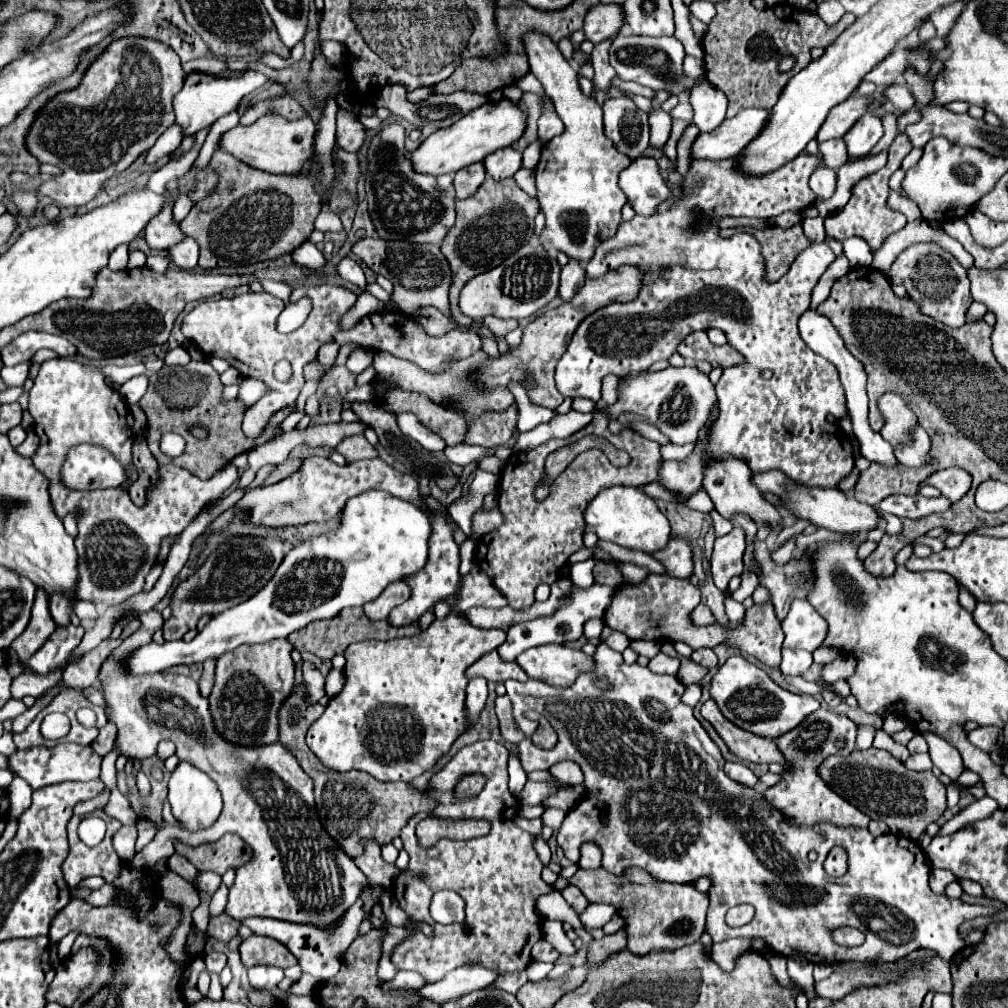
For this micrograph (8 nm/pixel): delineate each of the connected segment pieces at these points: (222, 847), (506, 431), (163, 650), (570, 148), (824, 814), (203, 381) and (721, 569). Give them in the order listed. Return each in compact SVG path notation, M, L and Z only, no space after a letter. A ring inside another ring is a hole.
M225 834L217 842L201 844L197 848L175 840L175 852L185 856L199 872L213 870L217 874L225 874L229 868L239 868L253 856L253 850L247 844L241 844L241 838L235 834Z
M513 404L503 414L487 412L481 416L467 416L467 420L469 420L469 432L465 444L493 448L499 444L507 444L511 440L511 434L517 426L517 408Z
M369 490L353 496L345 506L337 530L291 548L273 580L269 580L257 596L237 608L213 616L191 642L171 640L165 644L151 642L141 646L127 660L129 672L161 672L175 664L195 664L205 662L207 658L217 660L239 644L287 638L291 632L305 628L309 622L333 618L349 606L363 606L365 602L377 598L387 584L403 580L425 566L429 534L431 524L421 508L415 508L413 504L383 490Z
M537 32L525 34L525 46L531 72L543 84L565 124L563 134L543 146L541 160L535 168L537 200L547 218L545 228L537 238L541 246L559 248L575 260L589 262L595 248L613 236L621 224L621 208L627 200L617 186L617 174L627 168L631 160L603 134L601 106L595 98L581 92L577 72L563 58L559 48L547 36Z
M819 708L817 712L809 714L793 732L787 732L785 736L779 736L775 742L785 754L785 758L793 764L793 770L783 772L783 780L777 786L771 786L763 792L765 800L777 808L789 822L799 824L799 826L813 826L819 822L831 822L835 826L857 826L857 828L867 828L869 816L863 814L859 808L851 806L847 800L841 800L819 776L817 776L817 764L829 756L829 754L839 754L847 756L855 748L855 736L857 736L857 726L855 722L845 716L837 714L827 708Z
M191 360L187 366L163 366L159 372L153 372L149 376L149 390L141 398L139 406L147 414L147 444L159 464L177 464L201 478L207 478L225 464L229 464L237 454L249 452L253 446L259 446L261 440L247 438L241 430L241 420L247 406L239 400L221 402L221 392L223 384L219 380L219 374L211 368L207 360ZM193 424L205 426L207 438L193 440L193 434L189 432ZM165 432L177 432L185 438L187 448L181 456L171 458L161 452L159 440Z
M735 526L727 536L717 538L711 554L711 574L719 590L727 592L727 584L733 576L743 572L743 550L745 550L745 530Z

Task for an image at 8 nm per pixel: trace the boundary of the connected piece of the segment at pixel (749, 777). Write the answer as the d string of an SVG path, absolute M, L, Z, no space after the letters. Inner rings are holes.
M725 762L723 770L725 770L725 774L727 774L731 780L735 780L735 782L739 782L739 784L743 784L743 786L753 788L753 786L757 784L757 776L755 776L745 764L741 764L741 762Z

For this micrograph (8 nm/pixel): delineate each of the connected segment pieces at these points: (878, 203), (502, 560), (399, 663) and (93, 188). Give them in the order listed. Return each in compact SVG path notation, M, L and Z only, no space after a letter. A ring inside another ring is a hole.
M899 134L893 140L893 144L889 146L889 160L887 160L885 168L881 168L879 172L875 172L869 178L859 180L853 186L851 200L845 204L845 208L841 208L839 214L833 214L833 216L825 218L825 232L829 236L833 236L837 240L845 240L845 238L851 238L851 236L861 236L861 238L865 238L869 242L871 250L877 250L889 234L901 230L907 224L905 216L901 212L895 212L895 210L887 208L885 202L887 202L887 194L889 194L887 180L901 166L901 160L911 152L911 148L913 148L913 144L911 144L911 140L909 140L907 134Z
M597 414L589 426L579 430L577 434L569 436L567 440L549 440L529 452L515 452L501 474L499 484L499 510L505 522L481 536L477 540L477 562L479 568L489 574L493 586L501 590L507 598L511 608L523 610L533 604L533 592L539 584L553 584L557 580L559 570L565 566L569 556L583 548L583 534L585 534L585 508L589 502L601 492L603 488L611 486L643 486L647 482L657 480L657 470L661 466L659 444L645 440L633 432L621 432L617 436L609 434L605 414ZM587 434L597 434L607 438L613 446L623 448L631 456L631 464L625 468L615 468L607 460L601 450L587 450L579 454L551 484L551 492L545 500L535 498L535 488L545 478L545 458L561 446L573 444Z
M451 610L445 620L435 620L421 634L351 644L345 650L345 686L329 700L321 718L315 720L315 724L309 728L307 746L323 762L323 766L331 770L361 770L381 782L411 782L413 778L431 770L449 752L457 736L469 726L465 704L465 690L469 680L465 670L503 642L503 630L479 630L471 626L461 616L461 612Z
M145 36L113 40L85 70L77 88L57 94L35 114L35 120L25 136L25 146L39 162L49 162L63 170L63 174L43 182L41 192L57 206L83 206L91 202L111 176L121 174L141 154L149 152L155 140L175 122L171 100L173 94L181 90L183 80L185 70L171 46Z

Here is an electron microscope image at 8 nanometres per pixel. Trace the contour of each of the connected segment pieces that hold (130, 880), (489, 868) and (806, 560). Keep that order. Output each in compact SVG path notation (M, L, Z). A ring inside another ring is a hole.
M95 810L95 812L91 812L91 814L93 814L93 816L99 816L99 818L103 818L103 820L107 822L107 836L103 838L101 844L97 844L95 848L89 848L89 846L85 846L85 844L81 842L81 838L77 836L79 816L73 816L73 818L69 820L69 826L67 826L67 834L69 834L69 854L67 854L67 858L63 860L63 866L61 866L65 882L80 883L82 878L86 878L86 876L103 876L107 882L115 882L115 884L121 886L125 892L135 892L135 890L139 888L139 884L145 884L145 886L149 884L151 890L155 890L155 884L153 884L153 880L149 878L149 872L133 870L129 864L121 864L121 862L119 862L119 856L115 854L115 850L113 850L113 846L111 846L111 834L121 828L121 822L115 820L115 818L111 818L111 816L107 816L103 810Z
M481 740L459 750L451 762L431 778L427 790L429 796L441 804L433 810L433 816L447 820L473 818L491 822L491 830L485 836L455 842L439 840L433 848L423 850L415 838L415 826L425 818L417 814L401 830L403 848L409 852L409 864L403 874L405 879L405 912L413 922L429 924L433 936L425 936L419 930L411 930L411 936L399 942L391 952L391 962L397 970L419 972L427 984L441 980L449 970L465 964L479 964L497 974L523 972L531 964L531 948L543 936L543 918L537 912L537 900L545 894L555 892L553 884L541 878L543 862L539 860L533 844L535 836L517 828L513 816L517 814L517 798L507 788L507 760L509 750L495 740ZM481 772L489 780L479 796L457 800L453 790L461 776ZM416 871L423 872L419 876ZM424 873L427 878L424 878ZM453 890L467 906L465 924L441 926L429 916L429 904L435 892Z
M756 538L754 540L753 554L763 568L761 584L771 592L771 602L779 620L787 616L793 600L807 598L815 586L815 566L811 556L813 550L815 548L805 548L787 564L779 566L771 560L771 552L766 548L766 543Z

